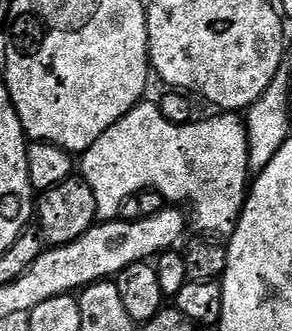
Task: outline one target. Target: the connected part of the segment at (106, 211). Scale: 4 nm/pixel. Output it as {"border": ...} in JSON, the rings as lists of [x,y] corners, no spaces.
{"border":[[[141,103],[133,107],[125,117],[118,119],[98,143],[94,143],[84,154],[82,180],[94,191],[99,216],[112,219],[117,216],[128,197],[134,197],[146,189],[157,189],[169,203],[192,208],[192,217],[201,234],[231,235],[240,224],[244,203],[250,192],[250,170],[248,167],[248,130],[239,116],[224,111],[220,117],[208,117],[205,121],[193,120],[186,125],[170,123],[162,115],[159,104]]]}

